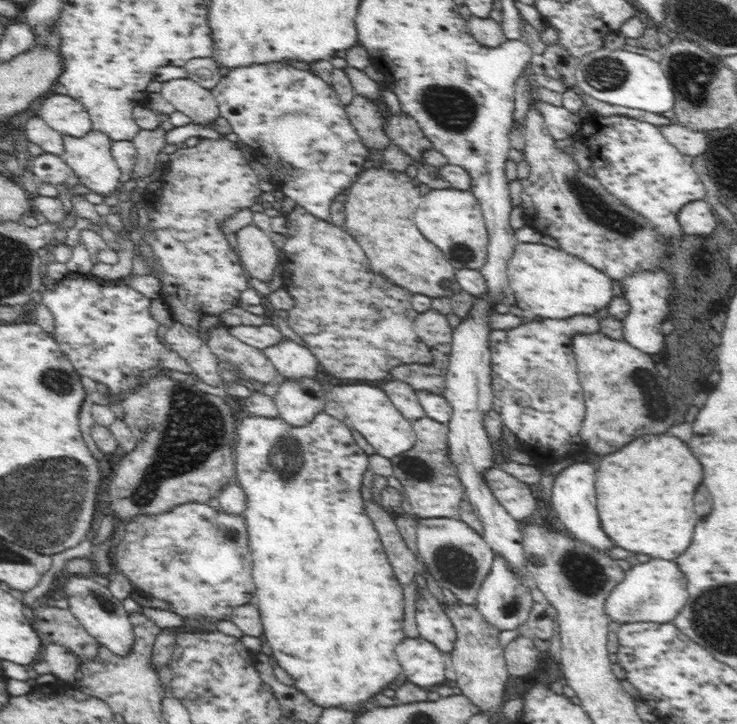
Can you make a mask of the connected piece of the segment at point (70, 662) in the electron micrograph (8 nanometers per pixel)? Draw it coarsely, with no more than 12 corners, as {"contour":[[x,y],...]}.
{"contour":[[44,643],[40,659],[56,678],[76,683],[80,662],[72,651]]}

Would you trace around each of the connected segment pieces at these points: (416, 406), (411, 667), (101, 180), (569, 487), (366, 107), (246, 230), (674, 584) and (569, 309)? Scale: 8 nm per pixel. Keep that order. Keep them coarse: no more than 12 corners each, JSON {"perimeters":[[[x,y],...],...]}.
{"perimeters":[[[389,378],[377,385],[407,419],[426,415],[416,390]],[[422,637],[398,644],[406,680],[422,688],[448,679],[442,651]],[[96,129],[63,135],[61,159],[104,197],[118,193],[112,141]],[[574,462],[555,474],[552,507],[570,536],[614,546],[596,512],[596,468]],[[355,93],[345,107],[369,154],[390,142],[384,109]],[[257,225],[238,229],[235,251],[250,279],[266,282],[279,251]],[[675,561],[626,570],[605,613],[620,624],[673,622],[687,601]],[[518,243],[508,291],[527,315],[594,316],[613,280],[561,249]]]}

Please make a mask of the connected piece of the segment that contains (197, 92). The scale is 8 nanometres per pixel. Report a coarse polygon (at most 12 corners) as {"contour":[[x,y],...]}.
{"contour":[[194,80],[162,83],[161,95],[194,124],[220,116],[216,97]]}

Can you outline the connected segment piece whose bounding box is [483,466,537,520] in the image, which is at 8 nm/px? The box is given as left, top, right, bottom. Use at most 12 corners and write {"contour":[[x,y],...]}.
{"contour":[[498,466],[485,470],[496,500],[516,519],[536,510],[528,483]]}

